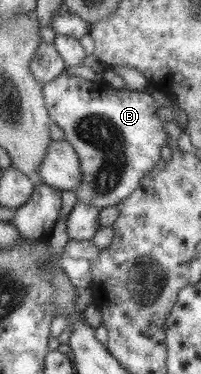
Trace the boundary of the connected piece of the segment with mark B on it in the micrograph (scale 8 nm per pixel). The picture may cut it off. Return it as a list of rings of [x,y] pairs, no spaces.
[[[64,71],[42,86],[42,94],[50,120],[63,131],[63,140],[72,145],[78,155],[77,167],[81,171],[82,181],[78,181],[78,187],[73,191],[76,202],[99,209],[116,206],[139,185],[139,180],[153,169],[153,165],[160,160],[161,145],[166,145],[169,141],[161,118],[155,114],[159,106],[148,89],[133,91],[123,88],[118,91],[103,80],[85,80],[66,75]]]

